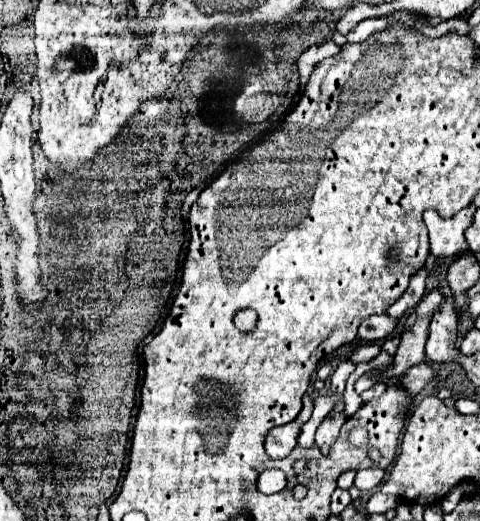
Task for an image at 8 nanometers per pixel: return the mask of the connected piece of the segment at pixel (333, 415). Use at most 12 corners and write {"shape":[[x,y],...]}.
{"shape":[[330,412],[316,430],[332,446],[348,416]]}

